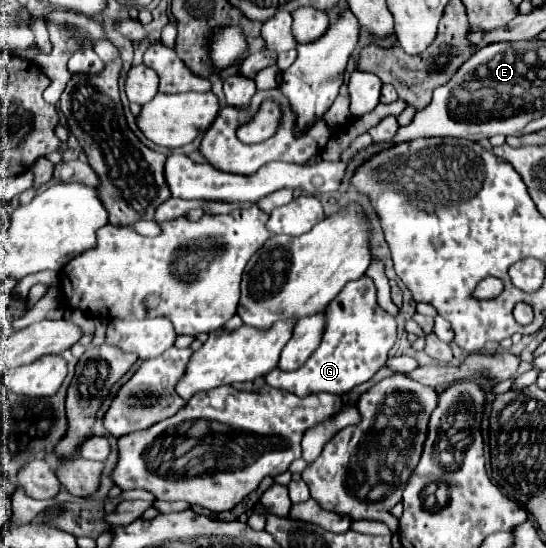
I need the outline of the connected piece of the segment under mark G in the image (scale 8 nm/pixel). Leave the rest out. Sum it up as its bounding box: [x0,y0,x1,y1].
[265,276,397,396]

